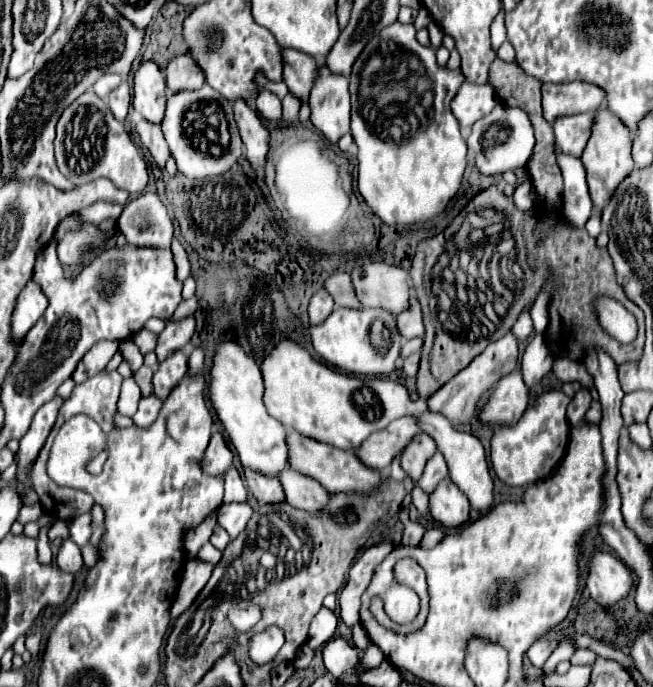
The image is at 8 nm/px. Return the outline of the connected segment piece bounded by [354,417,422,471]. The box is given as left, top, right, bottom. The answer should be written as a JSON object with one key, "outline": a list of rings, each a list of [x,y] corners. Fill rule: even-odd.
{"outline":[[[402,417],[380,433],[372,433],[372,437],[368,437],[368,441],[364,441],[364,445],[360,445],[360,449],[356,449],[354,453],[370,469],[386,471],[392,459],[400,455],[400,451],[416,433],[422,433],[416,421],[412,417]]]}

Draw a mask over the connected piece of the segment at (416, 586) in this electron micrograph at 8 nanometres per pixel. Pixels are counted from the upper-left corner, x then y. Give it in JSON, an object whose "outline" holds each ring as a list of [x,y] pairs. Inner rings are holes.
{"outline":[[[408,559],[408,561],[396,563],[394,573],[396,573],[396,579],[398,579],[402,585],[406,585],[406,587],[410,587],[410,589],[416,591],[416,595],[420,597],[420,611],[418,611],[416,619],[414,619],[410,625],[398,625],[398,623],[394,623],[390,617],[386,617],[386,619],[388,619],[388,621],[386,621],[386,627],[392,629],[392,631],[396,631],[396,633],[410,633],[410,631],[420,629],[420,627],[424,625],[424,621],[426,621],[426,615],[428,615],[428,591],[426,591],[424,571],[422,571],[414,561]]]}

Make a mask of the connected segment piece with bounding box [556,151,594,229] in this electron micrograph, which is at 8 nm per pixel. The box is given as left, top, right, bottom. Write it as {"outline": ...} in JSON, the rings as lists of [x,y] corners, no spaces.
{"outline":[[[556,151],[558,165],[564,177],[564,209],[562,215],[578,229],[582,229],[592,215],[592,199],[586,185],[586,173],[580,159]]]}

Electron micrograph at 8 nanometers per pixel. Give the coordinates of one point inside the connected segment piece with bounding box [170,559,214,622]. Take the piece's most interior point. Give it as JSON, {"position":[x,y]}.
{"position":[195,575]}

